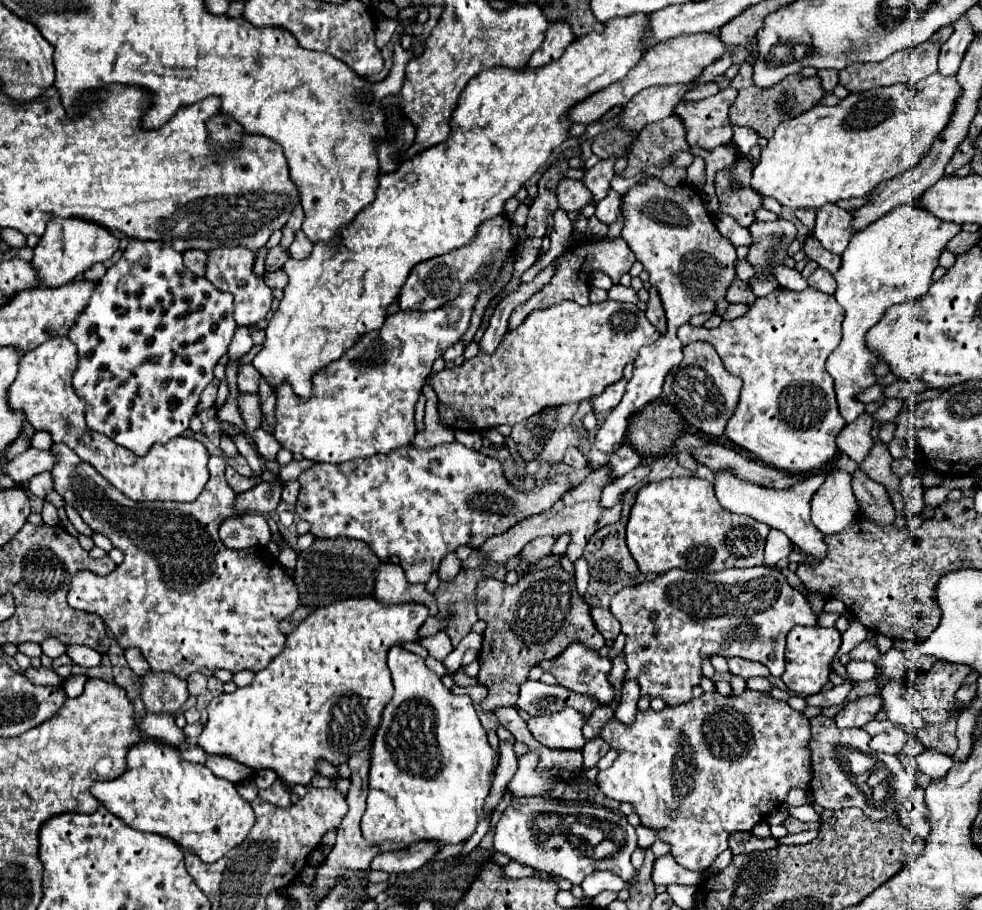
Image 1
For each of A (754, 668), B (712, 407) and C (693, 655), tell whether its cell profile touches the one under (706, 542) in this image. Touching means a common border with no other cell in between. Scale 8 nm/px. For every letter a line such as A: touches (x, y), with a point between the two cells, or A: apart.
A: apart
B: apart
C: touches (704, 572)

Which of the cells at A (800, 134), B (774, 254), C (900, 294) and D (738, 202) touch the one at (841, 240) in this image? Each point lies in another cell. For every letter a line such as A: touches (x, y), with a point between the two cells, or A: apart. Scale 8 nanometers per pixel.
A: touches (824, 204)
B: apart
C: touches (847, 243)
D: apart

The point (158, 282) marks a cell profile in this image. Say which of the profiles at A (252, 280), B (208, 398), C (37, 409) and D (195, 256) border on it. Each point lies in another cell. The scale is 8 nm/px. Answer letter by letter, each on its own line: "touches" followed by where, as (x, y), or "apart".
A: touches (225, 292)
B: touches (200, 395)
C: touches (95, 430)
D: touches (187, 268)

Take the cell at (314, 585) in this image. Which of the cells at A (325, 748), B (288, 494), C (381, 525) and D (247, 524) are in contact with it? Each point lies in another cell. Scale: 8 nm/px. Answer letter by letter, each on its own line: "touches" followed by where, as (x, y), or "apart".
A: touches (327, 605)
B: apart
C: touches (354, 538)
D: apart

